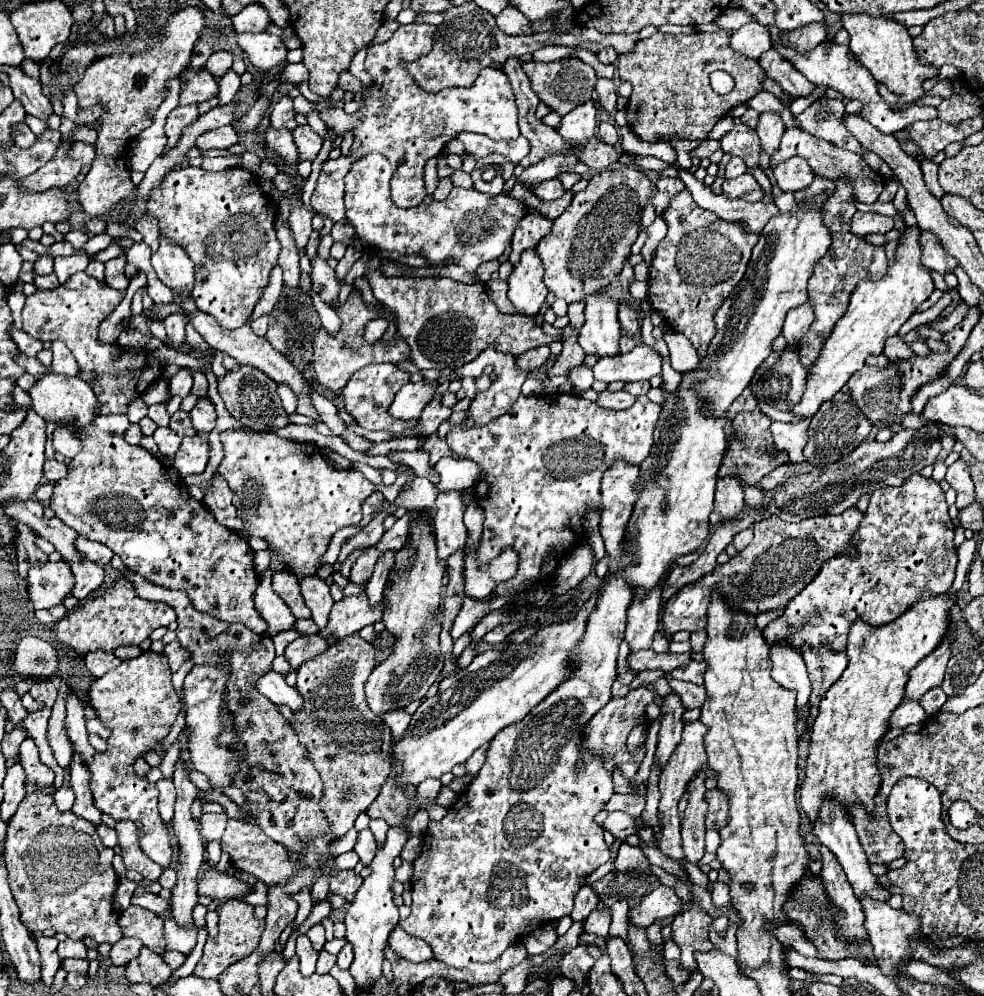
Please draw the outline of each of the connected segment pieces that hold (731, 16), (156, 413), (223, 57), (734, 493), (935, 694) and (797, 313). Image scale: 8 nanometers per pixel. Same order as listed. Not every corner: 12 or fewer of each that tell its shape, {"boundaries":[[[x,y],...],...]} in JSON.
{"boundaries":[[[729,7],[715,19],[723,29],[739,29],[749,23],[751,15],[743,9]],[[163,403],[151,405],[147,417],[157,425],[169,425]],[[215,51],[207,61],[213,77],[223,77],[231,69],[231,51]],[[717,479],[711,525],[743,511],[743,487],[737,479]],[[941,686],[927,691],[920,705],[928,715],[938,713],[948,699]],[[811,303],[787,313],[783,337],[797,347],[813,323]]]}

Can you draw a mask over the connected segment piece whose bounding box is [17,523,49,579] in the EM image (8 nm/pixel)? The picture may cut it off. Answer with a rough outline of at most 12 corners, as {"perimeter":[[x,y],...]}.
{"perimeter":[[19,523],[19,577],[31,565],[45,565],[47,555],[33,543],[33,531]]}

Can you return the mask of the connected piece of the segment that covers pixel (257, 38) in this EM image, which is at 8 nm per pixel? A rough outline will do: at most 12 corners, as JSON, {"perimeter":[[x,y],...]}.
{"perimeter":[[239,33],[239,49],[259,71],[287,61],[287,47],[271,33]]}

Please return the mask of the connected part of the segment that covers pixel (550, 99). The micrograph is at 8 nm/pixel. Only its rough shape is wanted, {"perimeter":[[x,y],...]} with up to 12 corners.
{"perimeter":[[567,57],[531,59],[523,71],[559,115],[591,99],[593,67]]}

